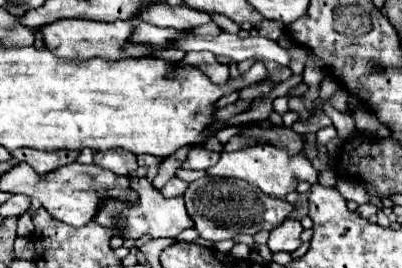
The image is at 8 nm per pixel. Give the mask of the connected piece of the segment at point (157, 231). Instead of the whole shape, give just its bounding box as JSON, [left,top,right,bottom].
[95,178,193,238]

